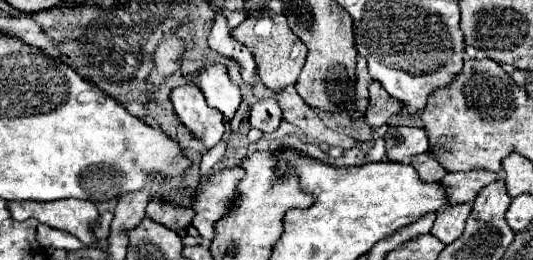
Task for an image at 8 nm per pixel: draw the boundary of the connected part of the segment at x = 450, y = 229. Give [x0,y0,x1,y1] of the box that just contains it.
[431,204,471,244]

